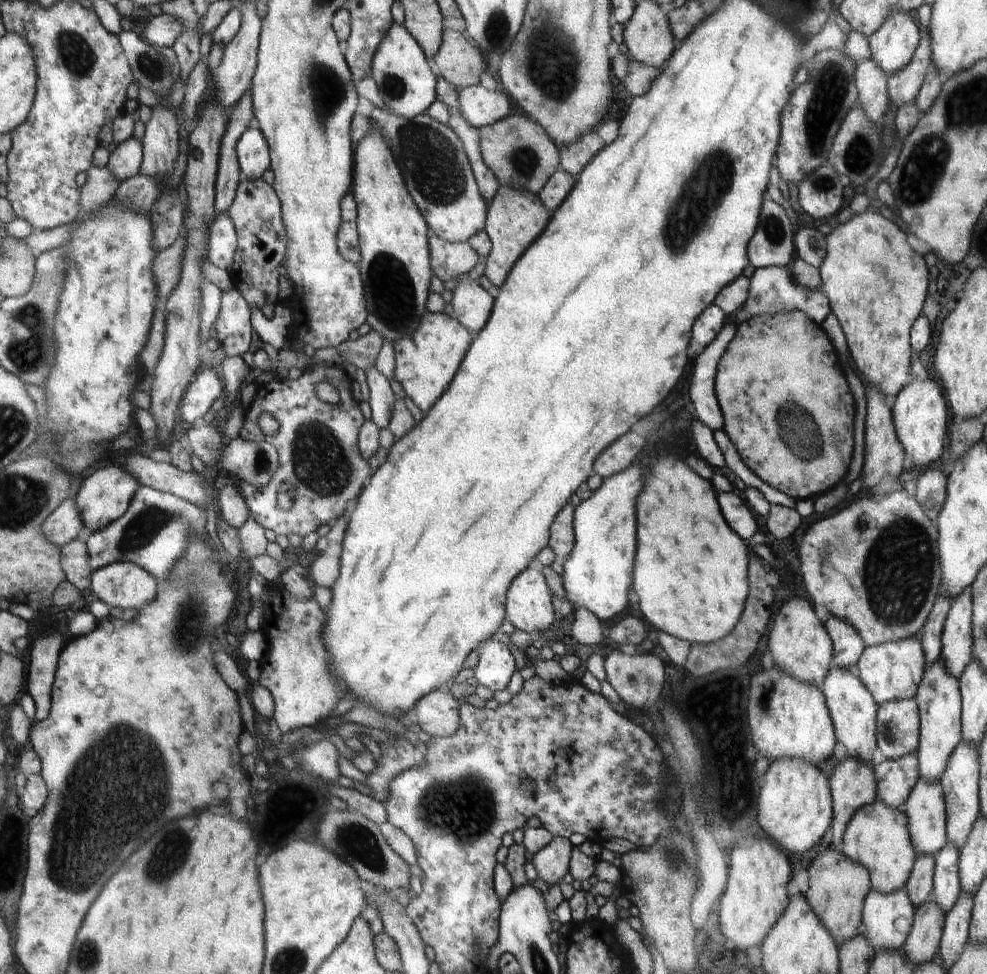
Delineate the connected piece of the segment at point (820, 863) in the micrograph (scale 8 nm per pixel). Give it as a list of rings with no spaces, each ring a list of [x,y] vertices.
[[[827,844],[808,864],[808,874],[809,886],[805,892],[806,900],[826,930],[832,934],[836,946],[841,947],[844,942],[860,936],[860,928],[864,923],[865,898],[869,896],[872,888],[868,870],[862,864],[852,862],[843,854],[836,854]]]

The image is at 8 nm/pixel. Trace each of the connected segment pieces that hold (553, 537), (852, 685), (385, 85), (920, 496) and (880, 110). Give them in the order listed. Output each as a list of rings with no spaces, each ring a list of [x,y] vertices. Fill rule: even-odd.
[[[566,506],[566,510],[562,510],[562,516],[558,516],[558,520],[554,521],[553,528],[550,529],[550,548],[554,550],[556,559],[564,564],[570,556],[572,556],[573,549],[576,548],[574,544],[575,530],[572,530],[572,514],[574,508]]]
[[[833,666],[821,684],[822,694],[825,694],[826,706],[833,715],[833,725],[838,741],[846,747],[848,758],[858,758],[866,762],[868,766],[876,768],[879,761],[883,760],[877,745],[877,702],[874,702],[873,694],[858,678],[855,671],[840,670]]]
[[[392,22],[390,30],[382,38],[381,46],[378,46],[374,54],[371,75],[373,76],[380,98],[384,100],[384,106],[393,115],[414,118],[418,114],[426,112],[430,104],[436,100],[436,76],[430,70],[426,56],[424,56],[421,43],[410,34],[402,24]]]
[[[940,470],[920,471],[915,475],[916,502],[925,511],[930,522],[936,524],[947,495],[947,478]]]
[[[872,57],[855,61],[855,84],[858,102],[868,120],[878,122],[887,112],[888,96],[886,96],[886,73],[872,60]]]

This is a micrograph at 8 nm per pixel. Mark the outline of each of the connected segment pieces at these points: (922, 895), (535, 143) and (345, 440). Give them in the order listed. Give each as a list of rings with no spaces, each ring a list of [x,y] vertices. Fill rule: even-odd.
[[[917,856],[913,872],[910,873],[909,881],[906,882],[906,890],[914,908],[924,906],[933,900],[933,868],[935,862],[933,856]]]
[[[516,114],[488,126],[479,127],[482,158],[494,172],[499,186],[538,194],[548,184],[558,166],[558,150],[553,139],[530,118]]]
[[[305,365],[301,376],[297,379],[279,379],[274,378],[266,384],[258,386],[256,396],[250,406],[244,412],[244,424],[240,430],[239,436],[244,440],[252,442],[266,441],[276,448],[279,456],[278,470],[274,472],[270,484],[266,486],[252,486],[248,482],[242,482],[238,477],[231,478],[237,484],[240,482],[240,490],[246,498],[246,506],[250,508],[250,516],[266,530],[272,530],[274,534],[280,536],[290,536],[290,534],[298,534],[298,536],[306,537],[308,534],[317,532],[319,526],[328,524],[330,520],[340,518],[346,512],[346,506],[350,500],[354,500],[360,490],[362,484],[366,480],[366,476],[370,474],[370,466],[365,458],[362,458],[360,449],[360,426],[362,426],[364,418],[362,412],[358,408],[358,404],[354,402],[352,394],[350,394],[350,378],[344,374],[342,365],[334,365],[331,367],[319,367]],[[327,382],[334,386],[340,394],[340,404],[326,403],[321,401],[313,392],[316,383]],[[262,414],[270,414],[278,420],[278,432],[268,436],[262,432],[262,428],[258,426],[258,417]],[[282,484],[288,484],[292,488],[294,494],[294,502],[292,508],[284,510],[278,506],[278,492]]]

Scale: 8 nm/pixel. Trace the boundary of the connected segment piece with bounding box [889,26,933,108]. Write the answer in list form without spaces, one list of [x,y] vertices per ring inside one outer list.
[[[922,26],[921,40],[917,52],[913,54],[913,60],[906,68],[902,68],[889,76],[889,95],[891,104],[898,108],[902,104],[915,102],[920,88],[922,88],[924,77],[931,68],[933,57],[930,52],[930,29]]]

